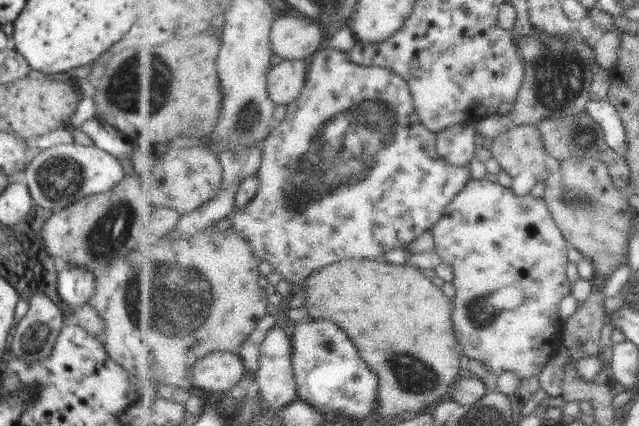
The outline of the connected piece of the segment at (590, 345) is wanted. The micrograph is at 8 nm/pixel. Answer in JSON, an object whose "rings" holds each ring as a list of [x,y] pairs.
{"rings":[[[594,285],[588,297],[565,325],[565,344],[574,360],[598,357],[602,347],[600,330],[605,321],[604,295],[600,287]]]}

